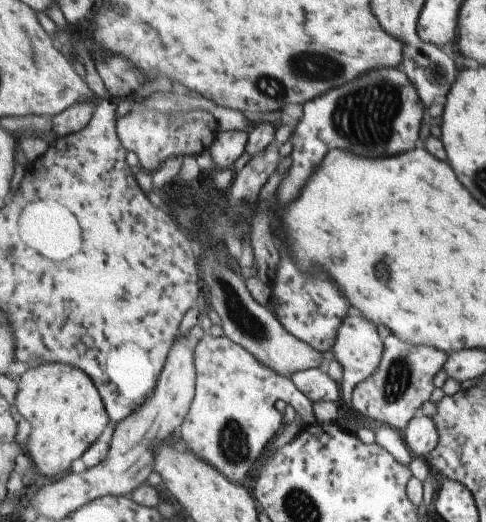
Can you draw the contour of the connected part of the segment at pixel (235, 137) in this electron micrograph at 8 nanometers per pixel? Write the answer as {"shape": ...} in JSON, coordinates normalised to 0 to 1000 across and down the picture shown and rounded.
{"shape":[[[471,249],[459,251],[442,264],[432,295],[444,326],[475,322],[496,295],[506,291],[512,276],[514,251]]]}

